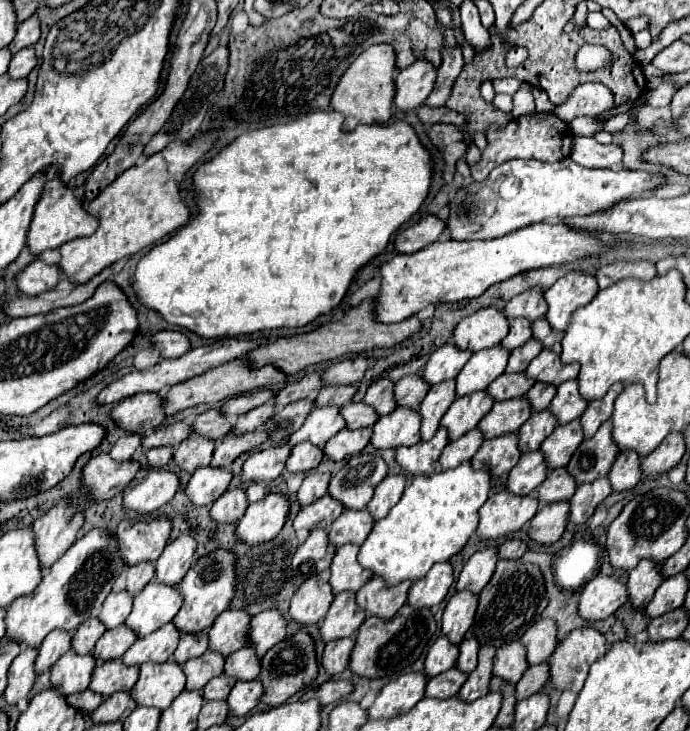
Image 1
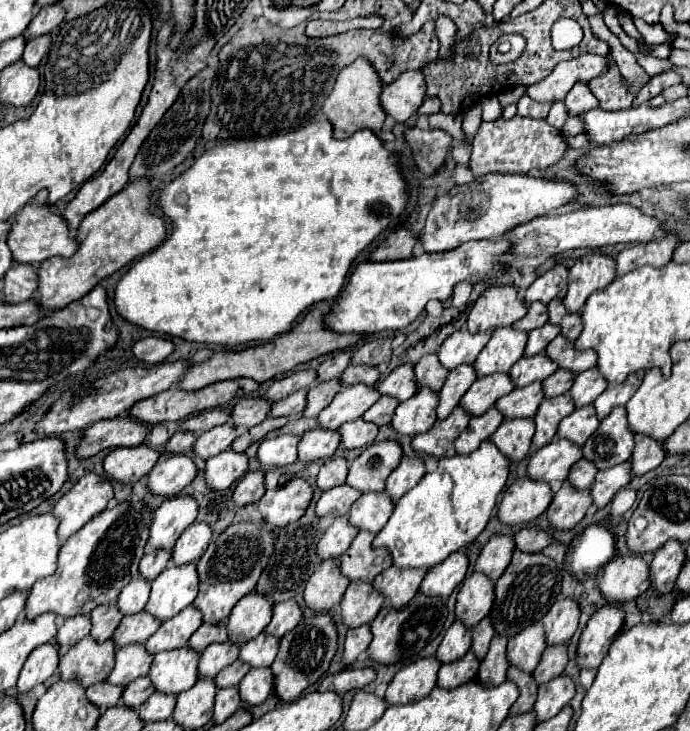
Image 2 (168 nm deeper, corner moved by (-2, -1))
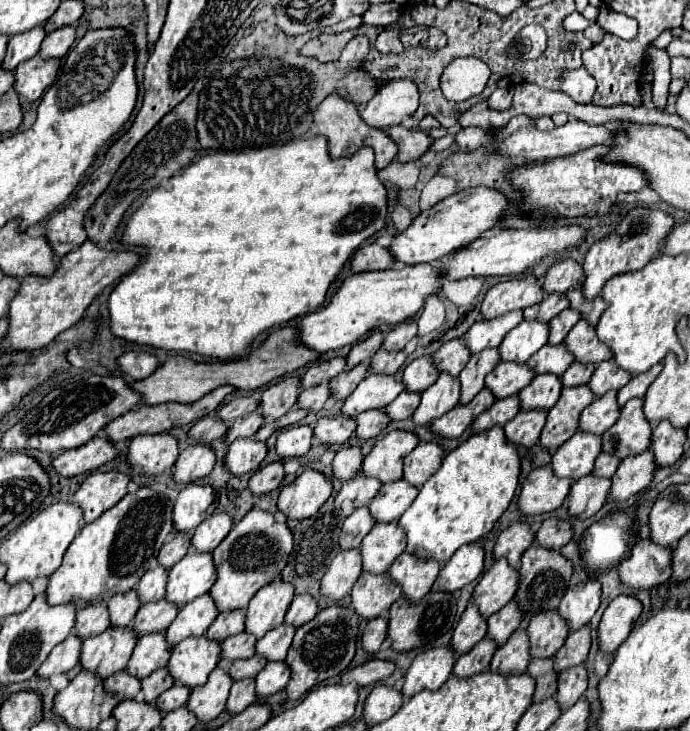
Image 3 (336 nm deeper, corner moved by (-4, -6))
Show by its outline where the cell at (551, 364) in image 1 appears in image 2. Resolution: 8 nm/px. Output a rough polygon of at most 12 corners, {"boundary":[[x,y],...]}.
{"boundary":[[557,335],[545,355],[575,375],[595,367],[595,351],[575,351]]}

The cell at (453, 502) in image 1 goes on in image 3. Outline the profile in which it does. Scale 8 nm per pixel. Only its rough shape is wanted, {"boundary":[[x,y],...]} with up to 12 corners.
{"boundary":[[501,426],[445,456],[399,518],[445,564],[495,526],[521,458]]}

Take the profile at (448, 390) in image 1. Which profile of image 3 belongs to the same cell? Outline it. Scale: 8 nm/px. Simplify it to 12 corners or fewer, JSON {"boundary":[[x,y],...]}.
{"boundary":[[497,348],[471,356],[459,374],[461,402],[467,404],[485,386],[485,376],[499,362]]}

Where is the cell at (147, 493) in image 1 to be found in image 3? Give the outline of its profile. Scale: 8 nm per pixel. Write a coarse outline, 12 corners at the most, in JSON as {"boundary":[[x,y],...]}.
{"boundary":[[209,444],[181,450],[173,468],[177,482],[207,476],[217,462]]}

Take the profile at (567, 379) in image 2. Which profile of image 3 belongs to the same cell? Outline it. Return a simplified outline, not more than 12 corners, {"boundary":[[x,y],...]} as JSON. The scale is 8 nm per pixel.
{"boundary":[[573,362],[561,376],[563,386],[587,384],[595,364]]}

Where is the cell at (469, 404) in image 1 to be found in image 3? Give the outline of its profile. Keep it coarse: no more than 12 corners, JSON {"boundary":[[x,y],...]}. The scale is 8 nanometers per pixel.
{"boundary":[[499,362],[485,378],[495,398],[521,392],[535,372],[527,364]]}

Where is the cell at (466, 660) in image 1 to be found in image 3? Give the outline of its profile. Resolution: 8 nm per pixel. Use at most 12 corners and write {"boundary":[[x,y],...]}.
{"boundary":[[517,600],[489,616],[487,636],[505,644],[525,612]]}

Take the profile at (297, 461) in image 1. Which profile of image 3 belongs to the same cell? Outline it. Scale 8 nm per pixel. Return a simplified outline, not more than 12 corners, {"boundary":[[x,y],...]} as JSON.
{"boundary":[[321,416],[315,438],[343,444],[355,432],[355,418]]}

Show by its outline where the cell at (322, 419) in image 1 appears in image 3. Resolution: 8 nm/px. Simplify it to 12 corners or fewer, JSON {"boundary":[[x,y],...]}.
{"boundary":[[369,374],[341,412],[385,408],[405,390],[395,374]]}

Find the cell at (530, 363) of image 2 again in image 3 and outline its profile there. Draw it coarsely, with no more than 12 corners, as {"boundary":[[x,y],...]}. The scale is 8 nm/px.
{"boundary":[[565,344],[543,346],[527,364],[561,376],[573,354]]}

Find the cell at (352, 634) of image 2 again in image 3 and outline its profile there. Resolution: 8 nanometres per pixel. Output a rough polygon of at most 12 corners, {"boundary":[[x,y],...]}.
{"boundary":[[373,618],[363,634],[363,650],[375,654],[387,638],[387,618]]}

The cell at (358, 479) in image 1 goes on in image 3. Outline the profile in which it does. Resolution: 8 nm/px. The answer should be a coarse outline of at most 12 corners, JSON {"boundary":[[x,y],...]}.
{"boundary":[[407,430],[385,434],[363,462],[383,484],[403,478],[419,444]]}

